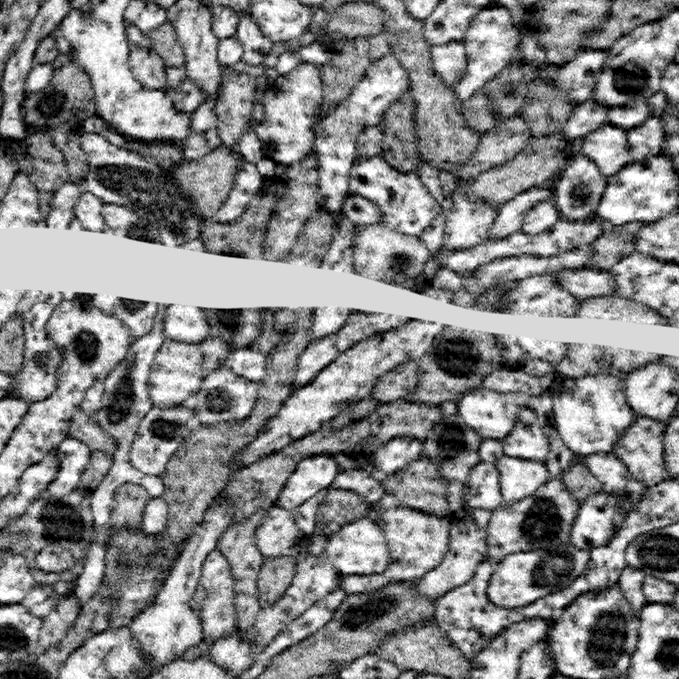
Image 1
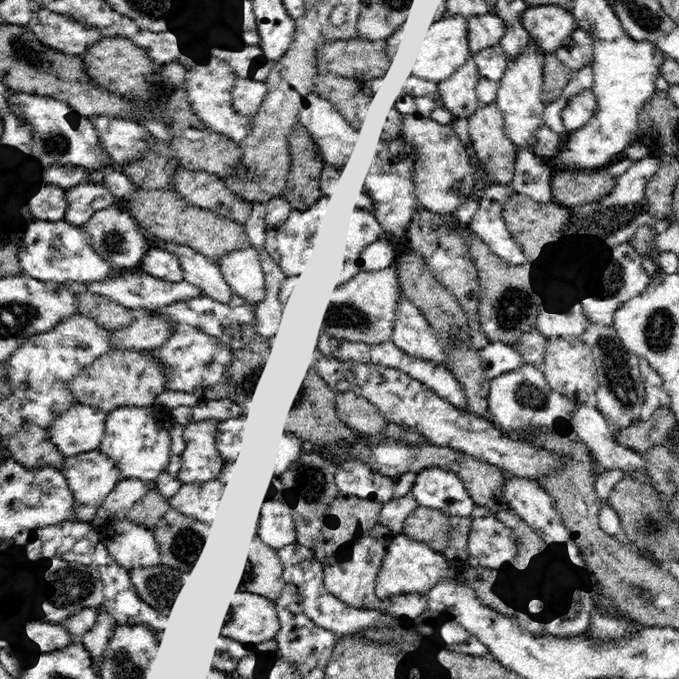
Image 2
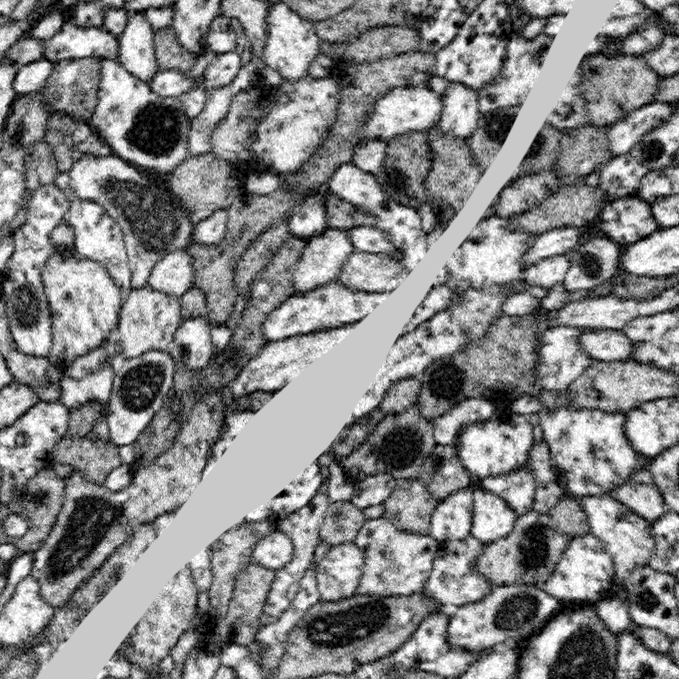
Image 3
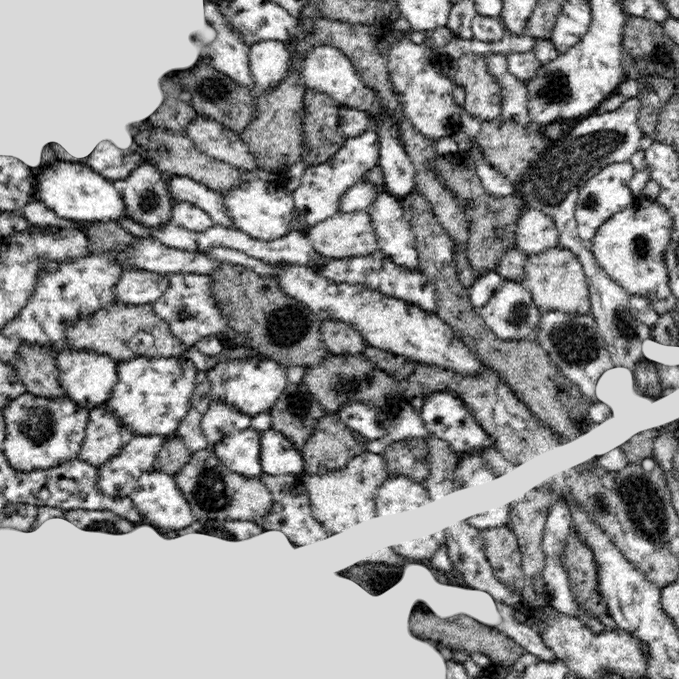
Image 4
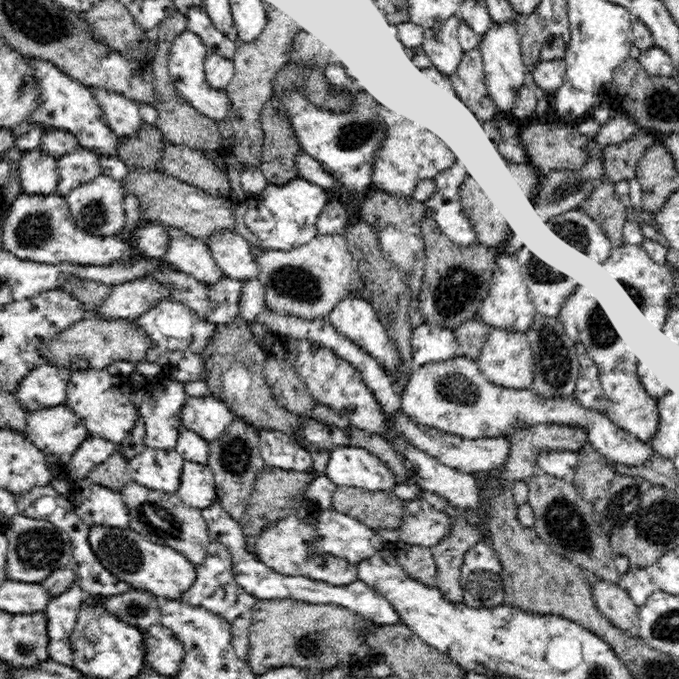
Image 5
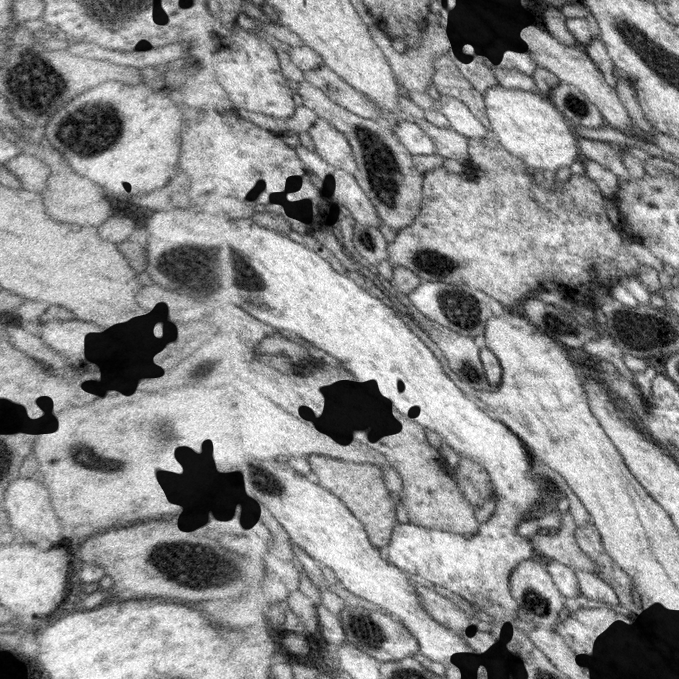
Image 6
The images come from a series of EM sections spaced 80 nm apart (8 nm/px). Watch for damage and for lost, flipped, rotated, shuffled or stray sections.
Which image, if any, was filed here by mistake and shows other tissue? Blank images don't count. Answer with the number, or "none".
6

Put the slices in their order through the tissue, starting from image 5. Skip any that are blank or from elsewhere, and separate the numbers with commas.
5, 2, 1, 4, 3

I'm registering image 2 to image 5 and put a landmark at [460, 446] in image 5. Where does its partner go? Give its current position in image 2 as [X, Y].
[535, 457]

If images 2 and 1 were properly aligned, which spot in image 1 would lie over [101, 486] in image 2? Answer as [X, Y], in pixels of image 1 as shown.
[628, 454]

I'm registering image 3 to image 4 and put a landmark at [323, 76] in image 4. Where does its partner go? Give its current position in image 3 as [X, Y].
[402, 114]

